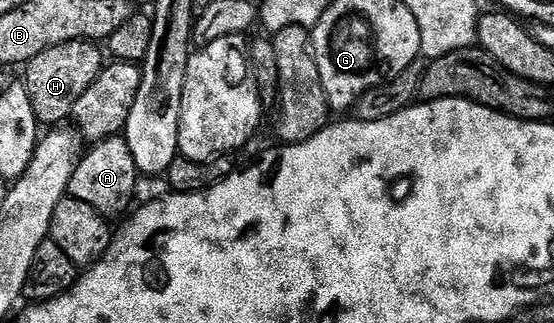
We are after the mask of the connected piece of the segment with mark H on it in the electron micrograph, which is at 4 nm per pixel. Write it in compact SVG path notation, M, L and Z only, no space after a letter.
M77 39L61 43L52 49L44 49L44 53L25 64L24 84L39 124L62 125L66 123L65 119L69 120L73 116L76 101L84 97L92 81L96 81L96 77L102 72L102 55L104 56L103 48L97 42Z

